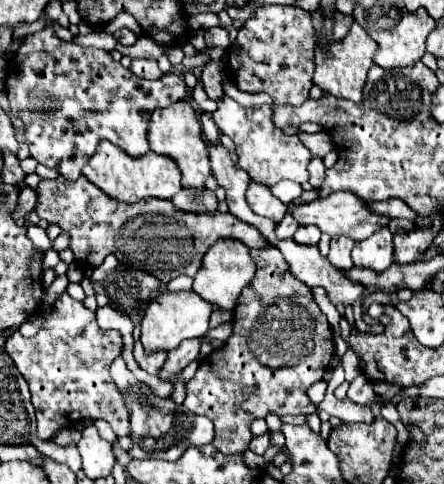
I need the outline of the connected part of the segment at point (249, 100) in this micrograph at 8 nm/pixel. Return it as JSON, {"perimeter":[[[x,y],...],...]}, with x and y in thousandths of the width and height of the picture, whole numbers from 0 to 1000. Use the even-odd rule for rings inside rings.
{"perimeter":[[[509,165],[500,167],[502,190],[554,223],[579,223],[595,215],[599,217],[615,215],[610,200],[599,192],[579,194],[552,192],[536,186],[529,176],[518,171],[520,171],[518,167]]]}

